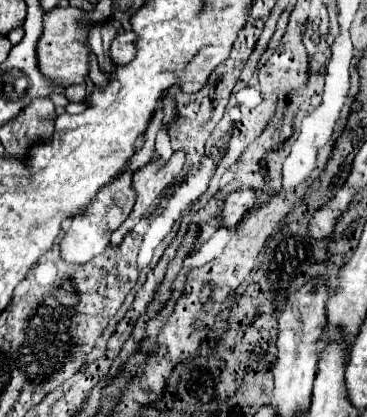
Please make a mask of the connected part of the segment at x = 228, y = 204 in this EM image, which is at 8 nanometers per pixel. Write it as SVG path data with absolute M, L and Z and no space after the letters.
M238 190L238 192L232 192L222 202L222 208L220 208L220 214L218 214L220 226L222 228L234 226L236 222L240 222L240 218L246 214L246 210L250 210L256 202L258 202L258 198L256 198L256 192L254 190Z

